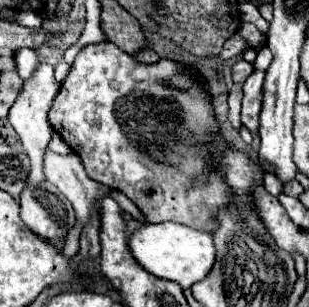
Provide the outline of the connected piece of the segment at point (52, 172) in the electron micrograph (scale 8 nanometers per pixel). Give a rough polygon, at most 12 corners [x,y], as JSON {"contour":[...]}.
{"contour":[[45,150],[45,176],[73,204],[81,226],[111,190],[87,176],[75,152]]}

